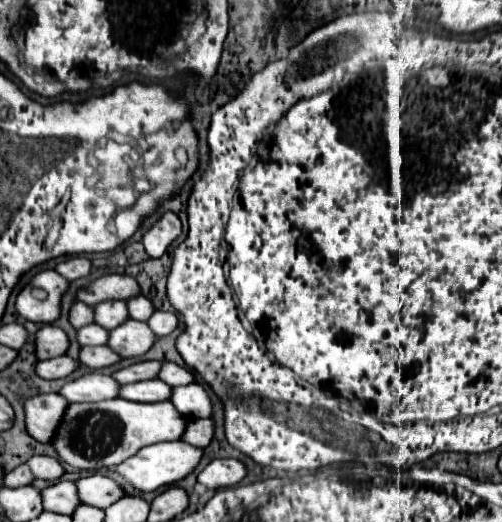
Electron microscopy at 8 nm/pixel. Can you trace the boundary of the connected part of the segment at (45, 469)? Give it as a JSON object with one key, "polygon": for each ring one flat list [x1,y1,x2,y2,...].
{"polygon":[[35,455,33,459,27,461,27,465,31,467,31,471,33,471,33,475,35,475,37,479,57,481,57,479,65,473,63,465,61,465,57,459,47,457,47,455]]}

